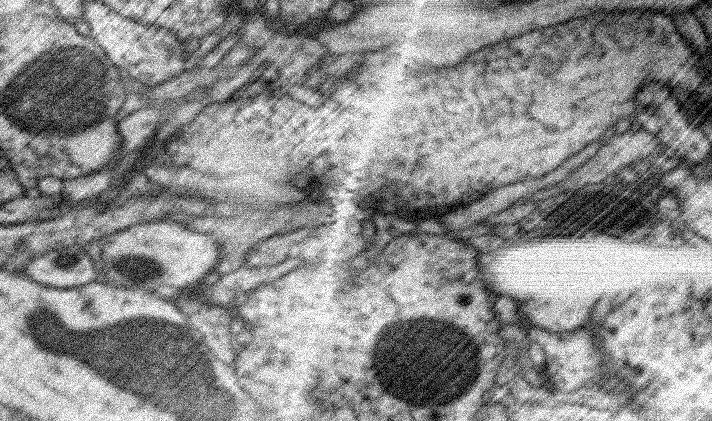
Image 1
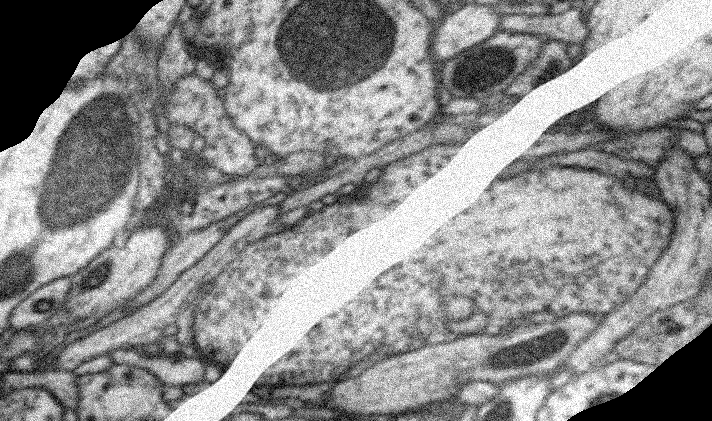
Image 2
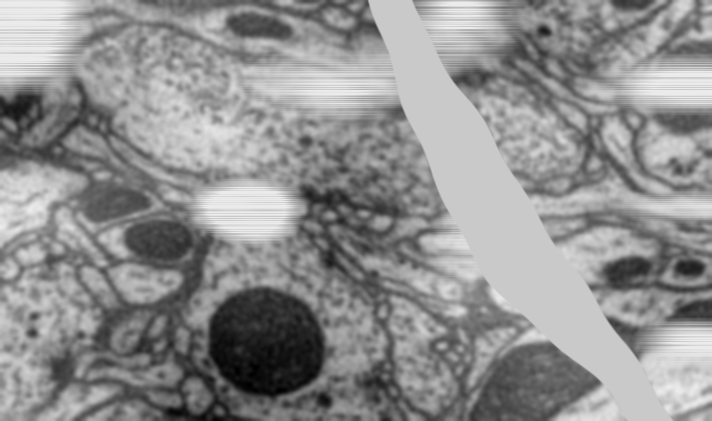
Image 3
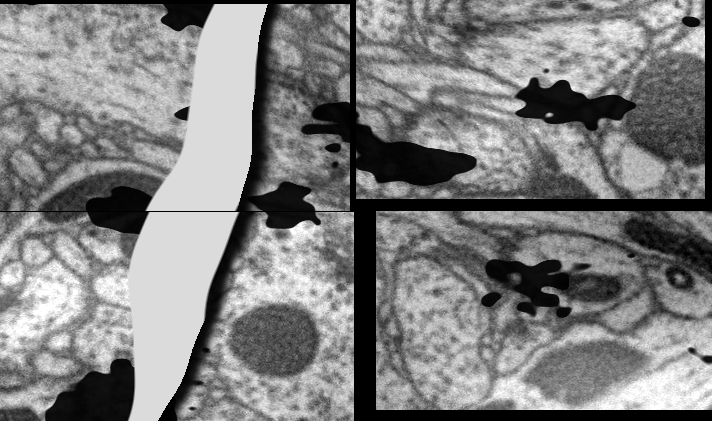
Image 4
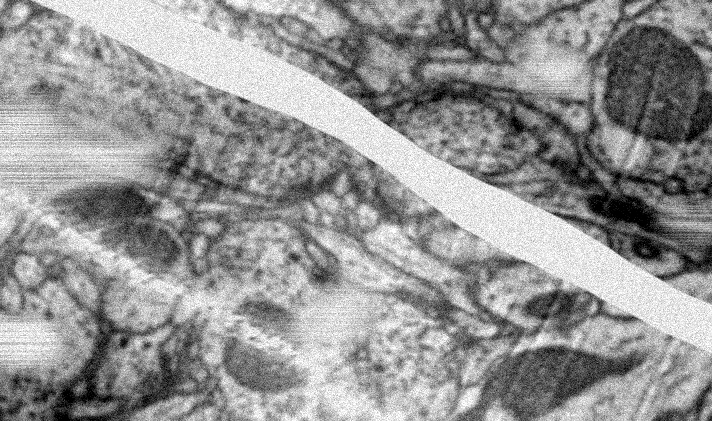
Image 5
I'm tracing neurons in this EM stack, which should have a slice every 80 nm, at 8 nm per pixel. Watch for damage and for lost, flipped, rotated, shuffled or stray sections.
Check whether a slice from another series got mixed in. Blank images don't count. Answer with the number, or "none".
none

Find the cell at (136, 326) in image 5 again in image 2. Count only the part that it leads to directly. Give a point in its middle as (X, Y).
(464, 28)

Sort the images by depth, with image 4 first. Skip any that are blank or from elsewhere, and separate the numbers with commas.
4, 5, 1, 3, 2

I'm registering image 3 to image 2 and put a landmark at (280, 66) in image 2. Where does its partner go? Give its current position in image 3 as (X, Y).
(329, 350)

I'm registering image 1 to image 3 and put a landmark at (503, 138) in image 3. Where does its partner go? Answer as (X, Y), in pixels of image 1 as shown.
(258, 140)

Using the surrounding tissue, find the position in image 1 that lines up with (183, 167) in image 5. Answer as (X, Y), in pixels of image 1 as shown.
(511, 178)

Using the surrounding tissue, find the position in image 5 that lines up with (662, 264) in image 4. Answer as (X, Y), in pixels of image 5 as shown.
(620, 233)

